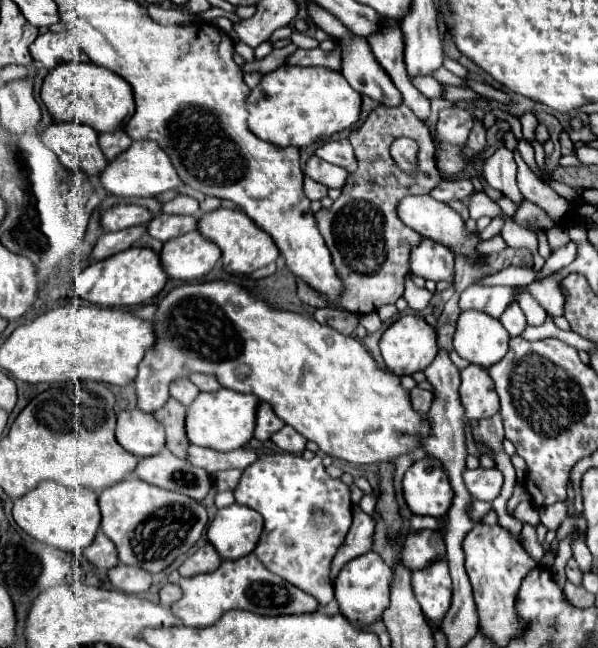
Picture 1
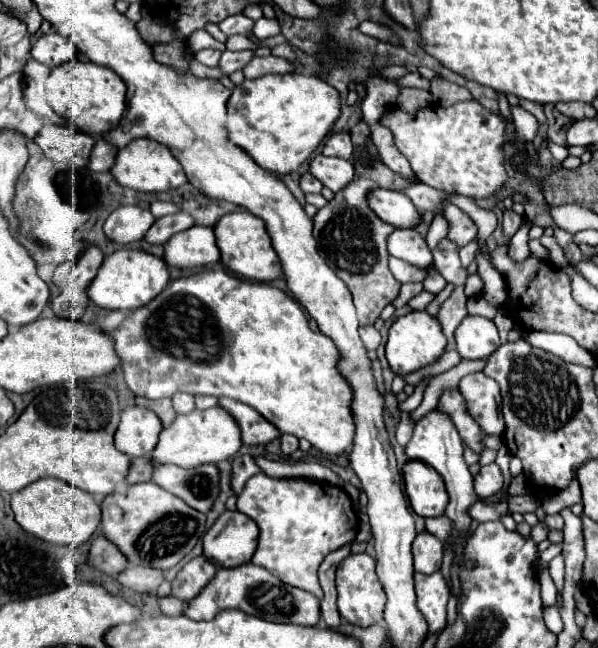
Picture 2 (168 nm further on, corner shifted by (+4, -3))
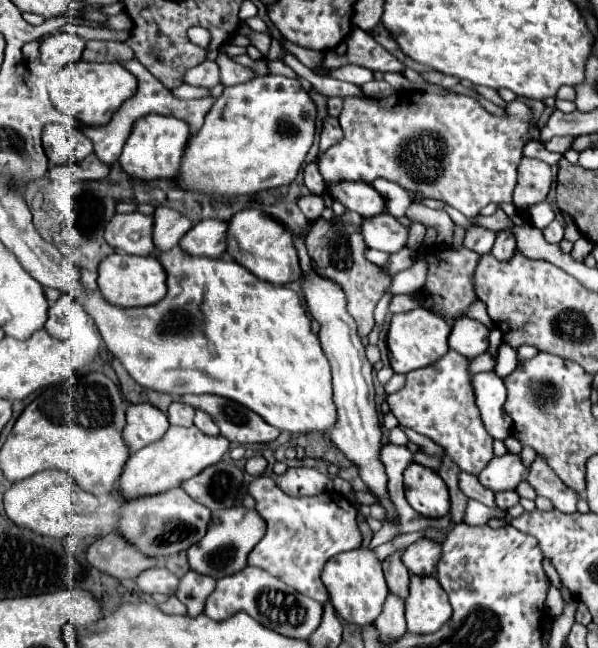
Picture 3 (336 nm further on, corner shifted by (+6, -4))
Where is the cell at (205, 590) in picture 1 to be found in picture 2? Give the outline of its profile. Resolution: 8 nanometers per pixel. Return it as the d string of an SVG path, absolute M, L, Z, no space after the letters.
M251 562L237 568L219 568L217 576L203 588L203 592L197 598L193 598L187 604L183 614L191 620L211 620L219 610L225 610L225 608L237 608L261 620L281 622L281 624L317 626L319 622L319 600L311 592L305 592L301 588L291 588L289 584L283 584L281 580L277 580L265 568L255 566Z

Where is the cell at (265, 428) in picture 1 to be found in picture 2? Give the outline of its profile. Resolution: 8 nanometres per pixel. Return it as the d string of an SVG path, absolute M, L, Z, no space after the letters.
M219 398L219 406L235 418L241 430L243 444L269 444L281 434L271 422L267 422L257 410L247 404L241 404L231 398Z

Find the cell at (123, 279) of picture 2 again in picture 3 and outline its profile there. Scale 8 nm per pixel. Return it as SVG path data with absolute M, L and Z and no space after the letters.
M113 253L105 257L99 265L99 291L103 299L115 307L145 307L157 303L165 297L165 269L155 257L141 257L141 255L119 255Z

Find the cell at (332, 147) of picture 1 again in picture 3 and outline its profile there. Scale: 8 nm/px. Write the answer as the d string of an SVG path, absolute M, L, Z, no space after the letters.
M327 117L323 131L321 131L321 145L319 145L319 153L325 153L329 147L337 145L343 139L343 129L339 125L339 119L335 117Z

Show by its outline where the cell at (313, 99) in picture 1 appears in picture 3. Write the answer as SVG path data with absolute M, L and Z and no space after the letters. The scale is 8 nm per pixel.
M263 75L247 83L227 87L207 113L201 131L193 139L189 139L177 183L187 189L207 191L217 195L235 195L235 193L249 195L261 189L289 185L297 177L299 167L313 145L315 119L317 119L317 105L303 87L293 89L293 79L289 77Z

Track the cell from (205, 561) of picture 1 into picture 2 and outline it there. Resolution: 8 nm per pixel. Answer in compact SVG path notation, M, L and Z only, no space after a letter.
M205 556L193 558L179 570L177 578L173 580L173 596L183 602L193 600L209 584L215 572L217 572L217 566L211 564Z

